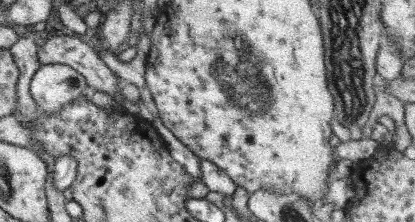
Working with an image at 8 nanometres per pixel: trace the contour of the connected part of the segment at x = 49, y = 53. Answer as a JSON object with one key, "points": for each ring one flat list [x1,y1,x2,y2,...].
{"points":[[46,35,35,51,40,65,70,66,91,88,111,97,118,92,118,76,97,58,89,44,84,44,75,35]]}

